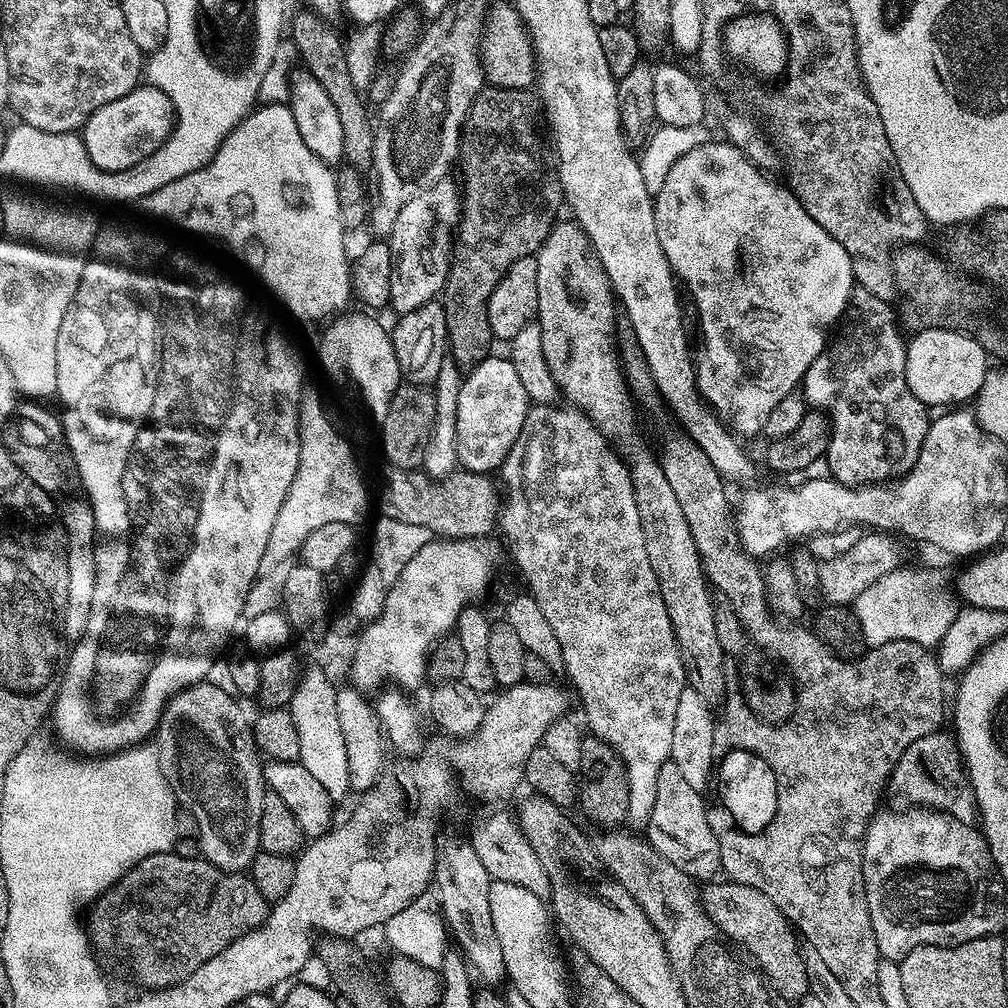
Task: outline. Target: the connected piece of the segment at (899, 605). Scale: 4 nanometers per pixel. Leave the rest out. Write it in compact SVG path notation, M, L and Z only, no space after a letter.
M897 568L868 586L853 601L852 609L854 618L862 626L864 637L867 636L868 632L884 632L884 640L880 640L881 644L906 639L907 641L918 642L922 646L934 648L940 644L942 638L949 632L950 626L954 624L960 609L960 602L954 592L952 594L950 589L944 588L940 573L934 570L903 570L903 568Z

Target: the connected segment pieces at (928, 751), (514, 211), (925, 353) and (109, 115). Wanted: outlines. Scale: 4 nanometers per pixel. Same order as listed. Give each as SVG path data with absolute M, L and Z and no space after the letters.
M941 730L918 738L897 762L896 769L892 772L891 783L894 786L896 784L897 788L915 805L939 810L960 820L963 824L972 826L978 820L978 807L967 773L956 772L954 758L956 759L957 748L955 735L951 731Z
M484 86L474 98L464 120L458 162L464 166L462 217L454 242L452 268L444 283L442 303L448 327L450 358L460 367L461 373L467 374L493 351L494 337L490 330L488 299L490 294L494 294L494 286L502 282L506 270L510 270L518 258L535 256L539 252L550 230L558 222L556 211L560 204L562 208L565 199L550 129L535 91Z
M923 328L915 333L907 341L906 347L906 382L910 386L913 394L919 398L924 405L929 406L934 403L950 403L955 406L964 406L980 392L982 382L986 378L990 367L990 357L984 348L974 337L968 336L964 332L955 332L952 329Z
M151 82L141 83L130 94L118 98L114 102L106 102L84 124L82 139L90 160L96 167L107 173L125 172L133 168L142 158L150 158L154 150L158 150L168 141L168 135L176 122L176 109L172 100Z

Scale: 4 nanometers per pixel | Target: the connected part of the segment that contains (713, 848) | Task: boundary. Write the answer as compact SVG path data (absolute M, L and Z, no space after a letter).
M670 758L662 770L658 770L658 794L654 796L654 810L646 825L646 839L666 862L674 862L674 866L693 881L708 882L721 875L718 838L714 838L714 830L710 830L705 797L686 783Z

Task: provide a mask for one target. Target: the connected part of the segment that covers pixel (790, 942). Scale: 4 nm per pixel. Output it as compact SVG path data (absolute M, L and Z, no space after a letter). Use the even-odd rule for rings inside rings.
M708 882L699 889L698 897L704 913L718 926L723 936L733 945L739 946L768 977L772 988L782 998L800 1002L810 992L802 944L788 919L754 886L735 882ZM797 940L797 941L796 941ZM800 943L800 944L799 944ZM741 944L741 945L740 945Z

